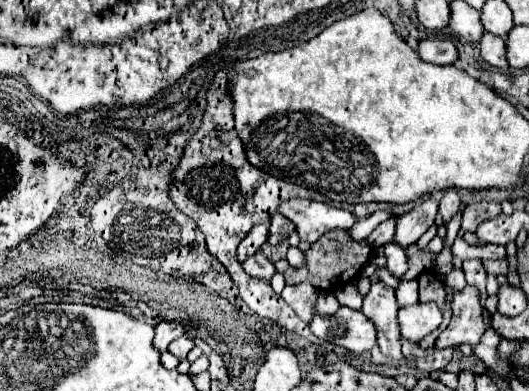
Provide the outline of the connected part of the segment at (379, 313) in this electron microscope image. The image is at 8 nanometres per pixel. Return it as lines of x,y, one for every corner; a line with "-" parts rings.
372,284
370,292
364,296
362,312
374,322
378,330
378,346
382,354
394,360
402,360
400,352
400,332
398,332
398,302
394,288
386,284

